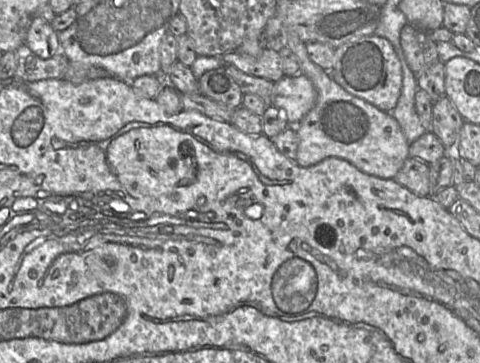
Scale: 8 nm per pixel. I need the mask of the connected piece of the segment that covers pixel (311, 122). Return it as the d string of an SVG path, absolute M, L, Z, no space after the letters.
M283 31L280 35L280 46L289 48L298 58L301 72L313 83L316 92L316 102L313 108L296 127L298 148L296 159L299 166L309 167L328 158L340 158L355 166L360 171L383 179L394 179L409 157L409 145L399 123L386 111L382 111L369 102L352 95L341 87L330 75L309 58L304 43L296 33Z

